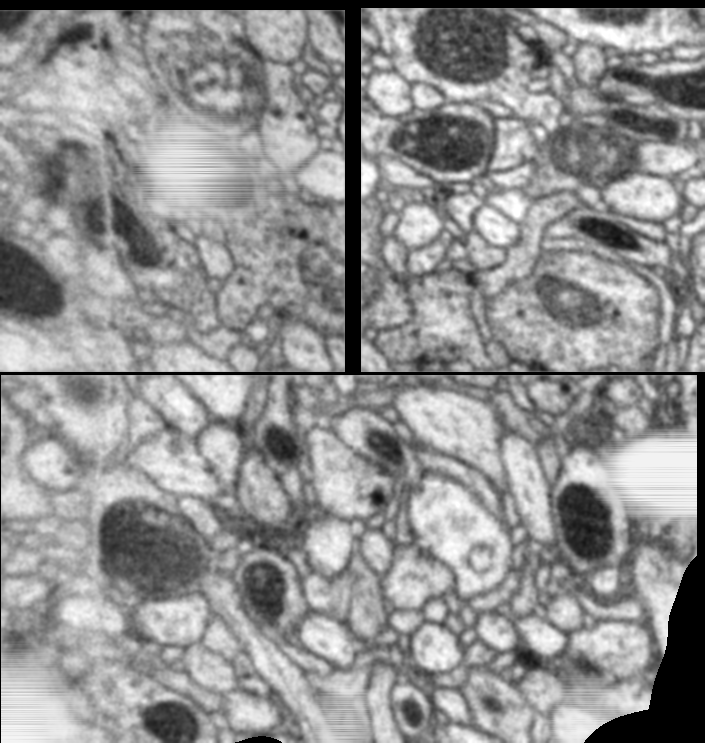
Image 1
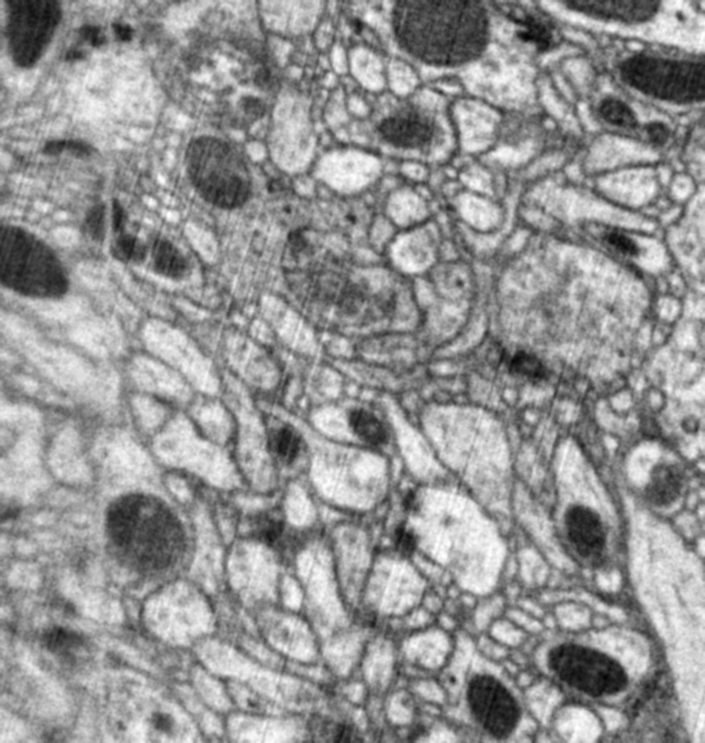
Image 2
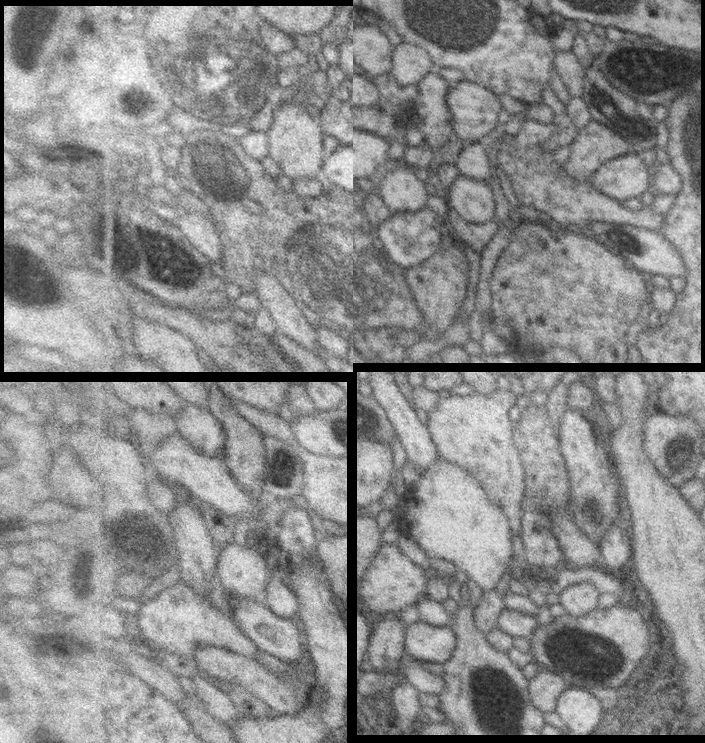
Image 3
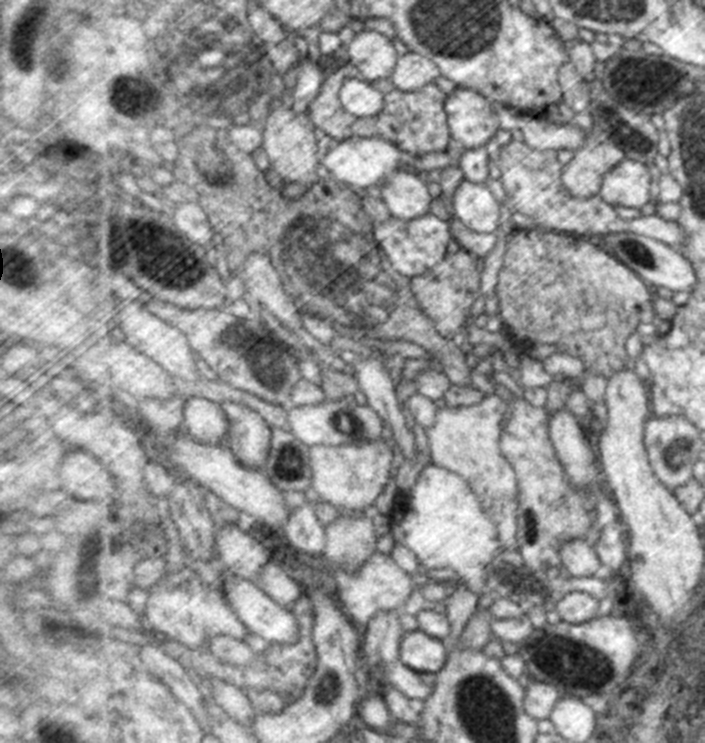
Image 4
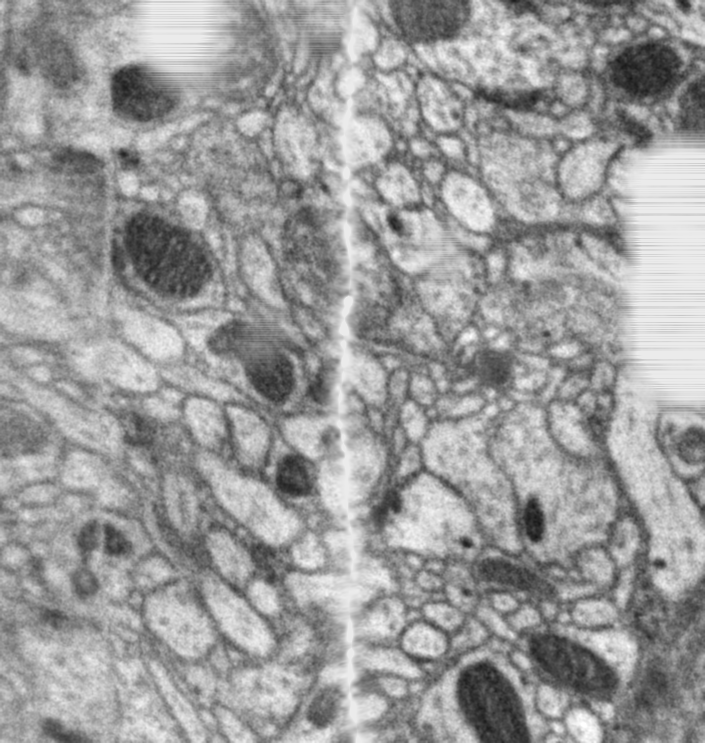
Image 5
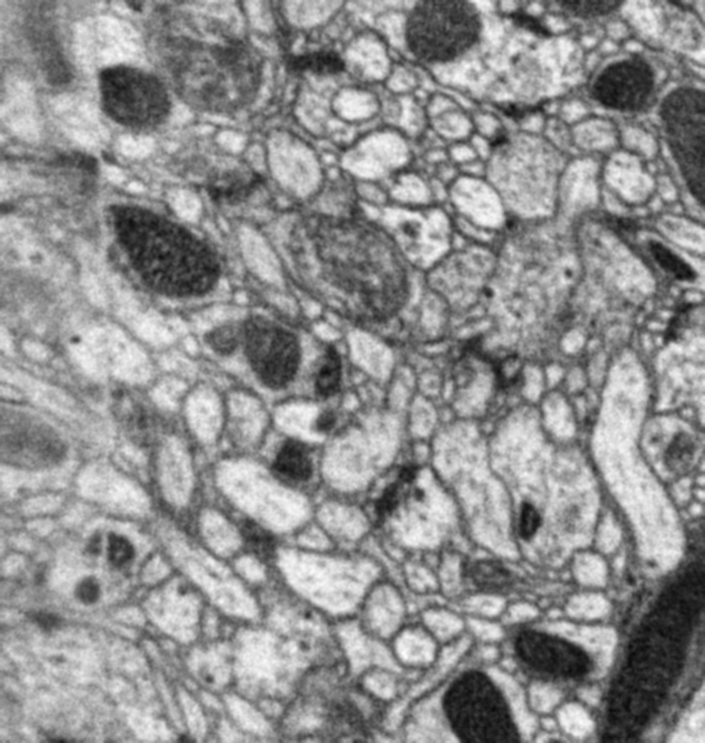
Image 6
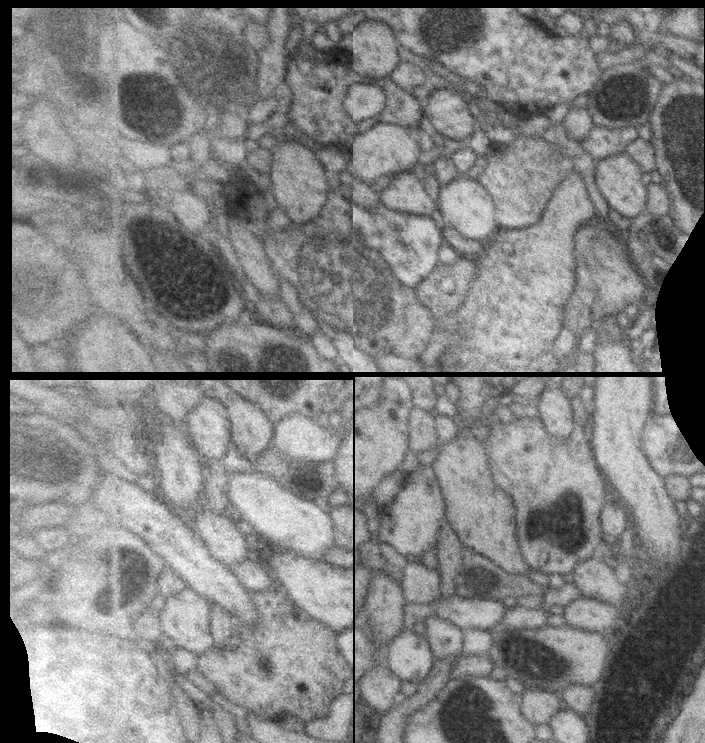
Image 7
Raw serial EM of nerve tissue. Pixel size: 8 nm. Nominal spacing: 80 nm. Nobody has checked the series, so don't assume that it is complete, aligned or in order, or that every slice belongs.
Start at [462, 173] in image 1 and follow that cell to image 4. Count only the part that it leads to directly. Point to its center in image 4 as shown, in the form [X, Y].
[417, 121]

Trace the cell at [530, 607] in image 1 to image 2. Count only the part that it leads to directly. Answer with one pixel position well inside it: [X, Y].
[534, 569]

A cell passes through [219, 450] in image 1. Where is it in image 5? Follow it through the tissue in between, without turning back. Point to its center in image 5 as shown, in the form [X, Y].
[206, 420]

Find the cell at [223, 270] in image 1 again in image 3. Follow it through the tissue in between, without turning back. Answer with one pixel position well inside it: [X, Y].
[202, 233]

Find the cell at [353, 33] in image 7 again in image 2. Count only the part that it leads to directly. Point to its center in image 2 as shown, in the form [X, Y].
[369, 69]

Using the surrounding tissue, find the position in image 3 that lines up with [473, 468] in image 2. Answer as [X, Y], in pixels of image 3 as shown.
[480, 457]

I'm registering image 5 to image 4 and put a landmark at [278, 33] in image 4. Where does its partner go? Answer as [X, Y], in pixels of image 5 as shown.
[290, 17]

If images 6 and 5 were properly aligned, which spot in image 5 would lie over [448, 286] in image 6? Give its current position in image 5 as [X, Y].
[438, 296]

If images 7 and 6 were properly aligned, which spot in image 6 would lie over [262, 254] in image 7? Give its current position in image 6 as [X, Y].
[257, 238]

